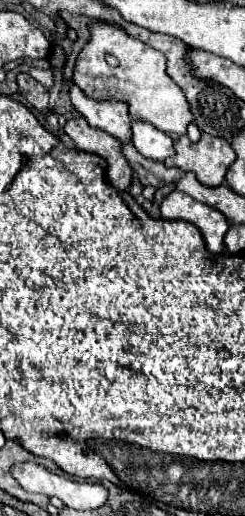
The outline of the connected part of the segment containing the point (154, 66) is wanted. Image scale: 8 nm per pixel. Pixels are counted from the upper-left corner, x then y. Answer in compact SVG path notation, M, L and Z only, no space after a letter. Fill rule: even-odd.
M92 25L90 33L92 37L76 61L74 83L94 99L118 97L126 101L132 119L154 123L164 133L186 135L186 127L194 117L182 89L166 73L166 57L116 25Z

